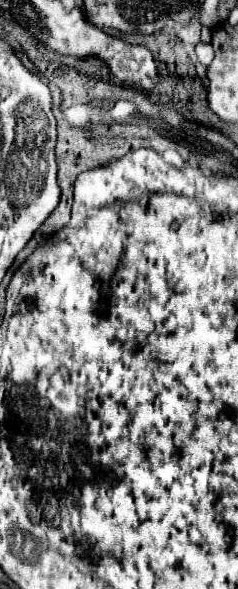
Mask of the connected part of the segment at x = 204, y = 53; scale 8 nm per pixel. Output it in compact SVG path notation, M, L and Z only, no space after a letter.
M197 44L195 50L197 50L197 58L201 64L209 66L213 62L213 48L209 44Z

